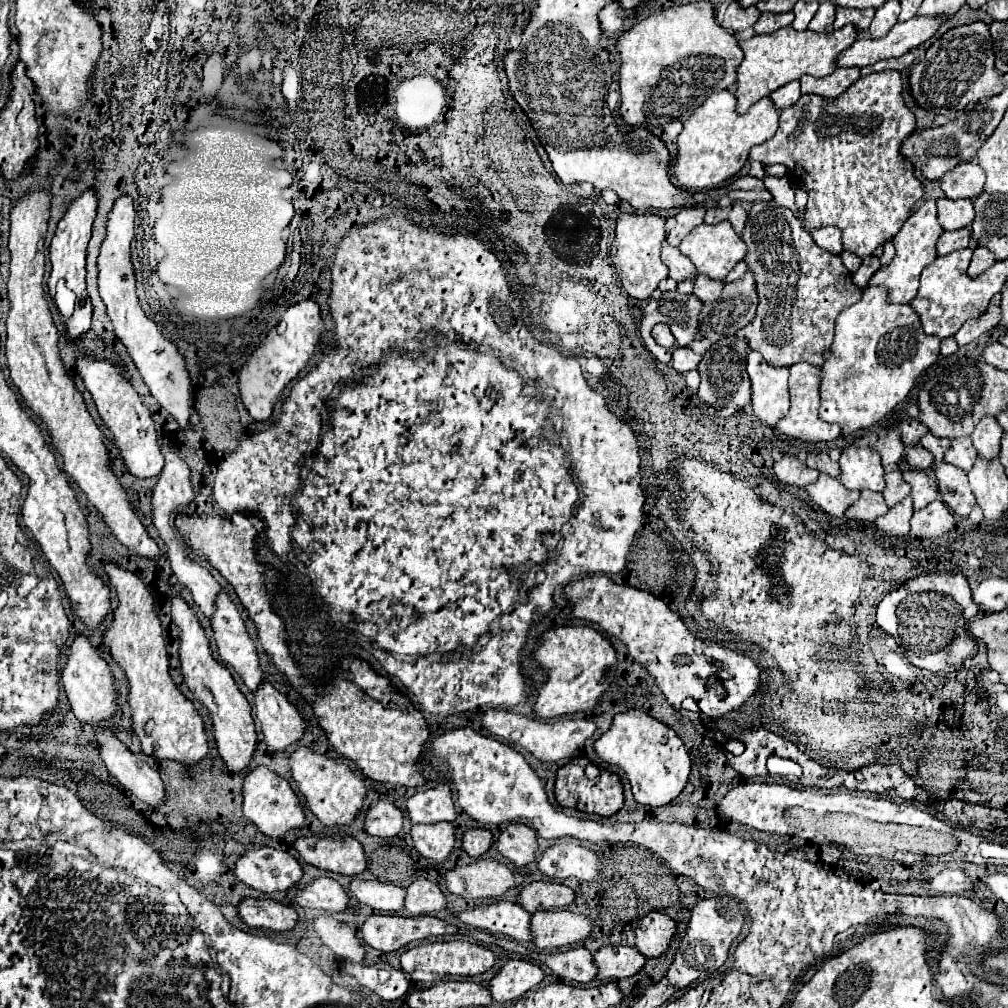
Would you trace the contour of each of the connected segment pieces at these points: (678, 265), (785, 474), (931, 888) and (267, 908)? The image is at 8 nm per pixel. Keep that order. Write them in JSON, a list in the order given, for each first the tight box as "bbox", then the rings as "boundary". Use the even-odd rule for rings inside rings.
[{"bbox":[662,244,698,282],"boundary":[[[664,244],[664,248],[662,248],[662,262],[670,270],[668,276],[672,280],[676,280],[676,282],[696,280],[698,278],[698,270],[694,268],[694,264],[690,264],[690,258],[686,258],[678,248],[672,248],[672,246]]]},{"bbox":[774,454,820,488],"boundary":[[[788,454],[782,456],[778,462],[774,462],[774,472],[776,472],[780,482],[800,486],[800,488],[814,482],[818,478],[818,474],[820,474],[818,470],[810,470],[804,462],[800,462],[798,458],[788,456]]]},{"bbox":[926,868,974,896],"boundary":[[[960,868],[956,870],[942,870],[938,876],[930,878],[926,882],[926,890],[930,896],[952,896],[952,894],[962,894],[964,890],[974,890],[974,880]]]},{"bbox":[238,900,298,932],"boundary":[[[242,900],[238,906],[240,918],[254,928],[266,928],[272,932],[288,932],[296,928],[298,914],[290,906],[282,906],[274,900]]]}]

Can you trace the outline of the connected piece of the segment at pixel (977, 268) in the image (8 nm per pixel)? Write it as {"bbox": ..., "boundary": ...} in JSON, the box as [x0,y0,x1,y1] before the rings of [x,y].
{"bbox":[968,246,996,276],"boundary":[[[978,246],[972,254],[972,262],[970,262],[970,268],[968,268],[968,276],[978,276],[982,274],[984,270],[988,270],[992,264],[996,262],[994,254],[990,250],[986,250],[984,246]]]}

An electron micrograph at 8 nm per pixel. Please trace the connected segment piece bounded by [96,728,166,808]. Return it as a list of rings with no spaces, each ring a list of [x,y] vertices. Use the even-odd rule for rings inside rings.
[[[96,728],[96,736],[100,742],[100,756],[108,772],[144,804],[152,808],[162,806],[166,796],[160,774],[134,756],[110,730]]]

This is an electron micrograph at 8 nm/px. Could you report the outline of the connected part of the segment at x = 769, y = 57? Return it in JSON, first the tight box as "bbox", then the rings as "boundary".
{"bbox":[736,26,856,114],"boundary":[[[784,26],[772,34],[752,36],[750,40],[740,40],[738,46],[744,52],[744,60],[738,66],[736,78],[736,112],[744,114],[754,102],[764,96],[770,96],[780,86],[798,80],[804,74],[814,78],[826,78],[836,70],[836,58],[842,50],[846,50],[856,40],[856,28],[844,26],[830,34],[814,34],[812,30],[798,32],[792,26]]]}

